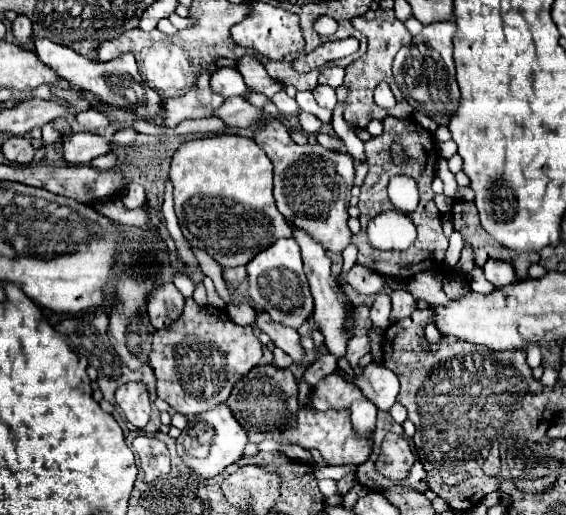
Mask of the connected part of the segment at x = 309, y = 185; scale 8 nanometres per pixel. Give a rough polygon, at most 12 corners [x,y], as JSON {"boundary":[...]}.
{"boundary":[[278,122],[254,140],[284,218],[342,252],[352,156],[298,146]]}

